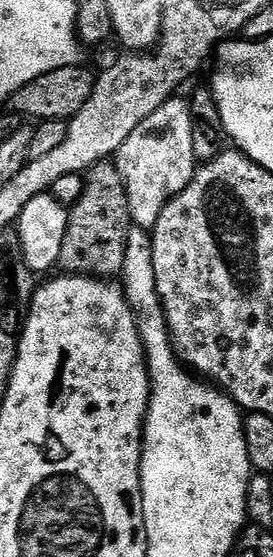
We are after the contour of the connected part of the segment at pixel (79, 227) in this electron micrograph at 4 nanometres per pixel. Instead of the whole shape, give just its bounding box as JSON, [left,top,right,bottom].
[60,160,131,275]

